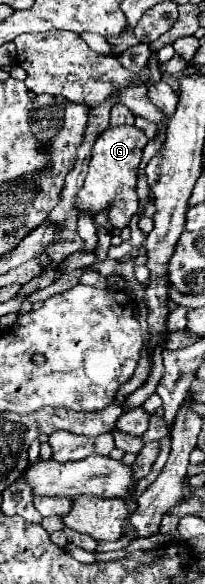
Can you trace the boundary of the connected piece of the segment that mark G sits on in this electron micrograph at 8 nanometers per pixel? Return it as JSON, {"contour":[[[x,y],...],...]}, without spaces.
{"contour":[[[130,125],[110,127],[106,129],[92,147],[92,159],[88,163],[88,175],[84,187],[80,189],[74,207],[78,213],[96,215],[100,211],[108,211],[110,225],[114,229],[124,229],[130,225],[132,215],[138,209],[138,193],[136,193],[136,177],[142,161],[142,149],[146,147],[148,137]]]}

